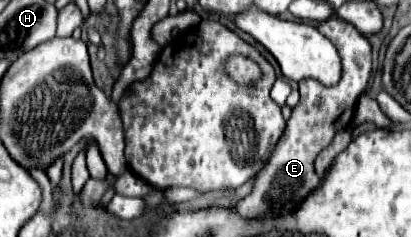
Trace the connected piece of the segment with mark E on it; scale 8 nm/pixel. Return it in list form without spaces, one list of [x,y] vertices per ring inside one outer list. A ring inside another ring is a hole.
[[[331,17],[319,23],[317,31],[321,31],[321,35],[325,35],[339,51],[341,65],[343,65],[341,81],[333,87],[325,87],[323,83],[315,79],[299,81],[301,99],[297,107],[293,109],[287,121],[287,127],[273,155],[269,157],[269,163],[257,173],[253,191],[247,197],[239,199],[237,205],[233,207],[233,211],[237,211],[237,215],[241,215],[247,221],[253,221],[253,219],[273,221],[279,217],[293,215],[297,207],[305,201],[305,197],[309,197],[309,193],[321,187],[321,179],[315,173],[315,159],[325,147],[329,147],[337,131],[343,131],[345,127],[351,125],[357,99],[367,89],[371,69],[373,69],[371,43],[365,37],[361,37],[353,25],[349,25],[347,21],[339,17]]]

